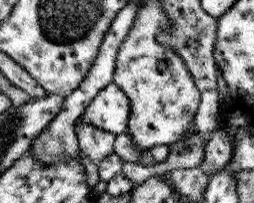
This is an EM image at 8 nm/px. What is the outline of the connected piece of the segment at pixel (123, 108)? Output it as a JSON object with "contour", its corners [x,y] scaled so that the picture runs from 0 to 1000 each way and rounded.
{"contour":[[[437,404],[339,527],[327,567],[291,606],[291,640],[307,635],[307,611],[339,601],[457,665],[480,660],[504,650],[512,557],[508,483],[465,419]]]}

